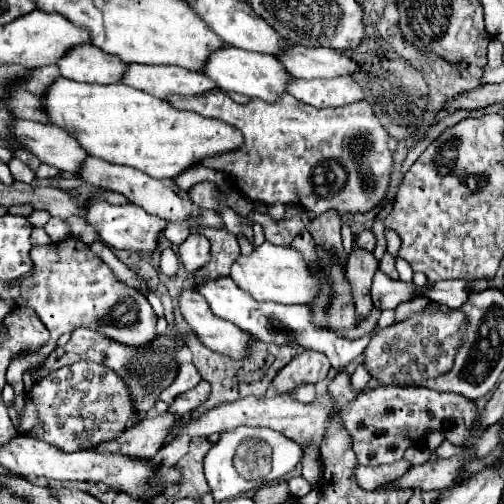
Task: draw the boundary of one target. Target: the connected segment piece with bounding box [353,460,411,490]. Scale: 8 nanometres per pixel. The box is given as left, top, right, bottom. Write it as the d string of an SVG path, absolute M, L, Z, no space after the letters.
M399 460L399 462L393 462L391 466L377 466L377 468L355 466L353 476L363 490L375 490L379 482L387 482L387 478L399 478L399 474L405 474L409 468L411 466L407 460Z

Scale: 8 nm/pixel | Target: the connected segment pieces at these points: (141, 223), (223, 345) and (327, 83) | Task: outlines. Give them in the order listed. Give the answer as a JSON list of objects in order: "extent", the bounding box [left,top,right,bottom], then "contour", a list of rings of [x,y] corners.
[{"extent":[85,198,167,252],"contour":[[[87,198],[85,200],[85,220],[93,226],[93,230],[99,234],[101,242],[105,242],[111,248],[117,250],[133,250],[133,252],[153,252],[157,246],[157,236],[159,232],[167,226],[165,220],[159,216],[153,216],[145,212],[143,208],[135,204],[125,204],[125,206],[115,206],[109,204],[107,200],[101,198]]]},{"extent":[179,290,249,358],"contour":[[[181,290],[179,310],[183,320],[207,348],[231,358],[245,356],[249,336],[235,324],[211,314],[205,298],[199,298],[195,290]]]},{"extent":[285,76,365,108],"contour":[[[351,76],[321,78],[321,80],[291,78],[285,88],[297,100],[311,104],[311,106],[317,106],[317,108],[345,106],[345,104],[351,104],[351,102],[365,98],[363,90],[353,82]]]}]

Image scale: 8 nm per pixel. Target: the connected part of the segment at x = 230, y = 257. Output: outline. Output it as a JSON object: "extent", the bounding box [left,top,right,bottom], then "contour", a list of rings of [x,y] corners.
{"extent":[195,226,239,278],"contour":[[[203,226],[199,232],[203,236],[207,236],[207,240],[211,242],[211,260],[195,272],[197,278],[227,276],[231,270],[231,262],[235,262],[235,258],[239,256],[237,238],[231,232],[227,232],[225,228]]]}

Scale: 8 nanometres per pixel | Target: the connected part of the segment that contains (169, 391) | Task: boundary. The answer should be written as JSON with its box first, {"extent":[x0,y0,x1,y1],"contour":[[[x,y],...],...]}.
{"extent":[159,362,201,404],"contour":[[[181,362],[181,364],[179,364],[179,372],[177,372],[173,384],[167,386],[167,388],[161,392],[159,398],[161,398],[163,402],[171,404],[171,400],[173,400],[175,396],[179,396],[181,392],[187,392],[187,390],[189,390],[191,386],[195,386],[199,380],[201,380],[201,376],[199,376],[199,372],[195,370],[195,366],[193,366],[191,362]]]}

